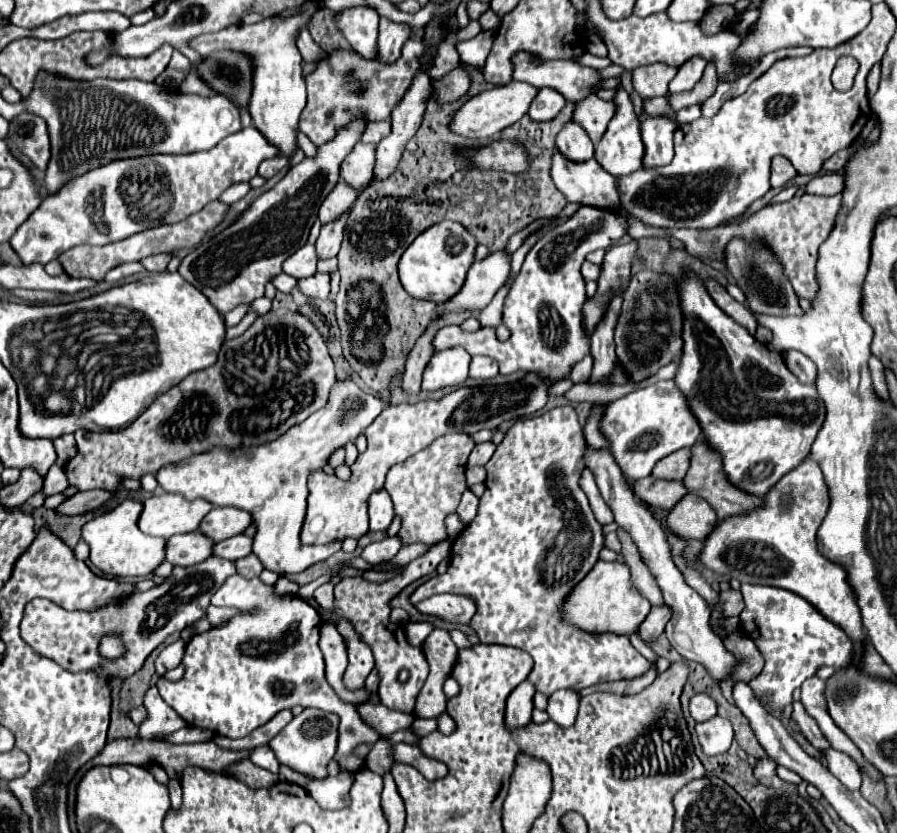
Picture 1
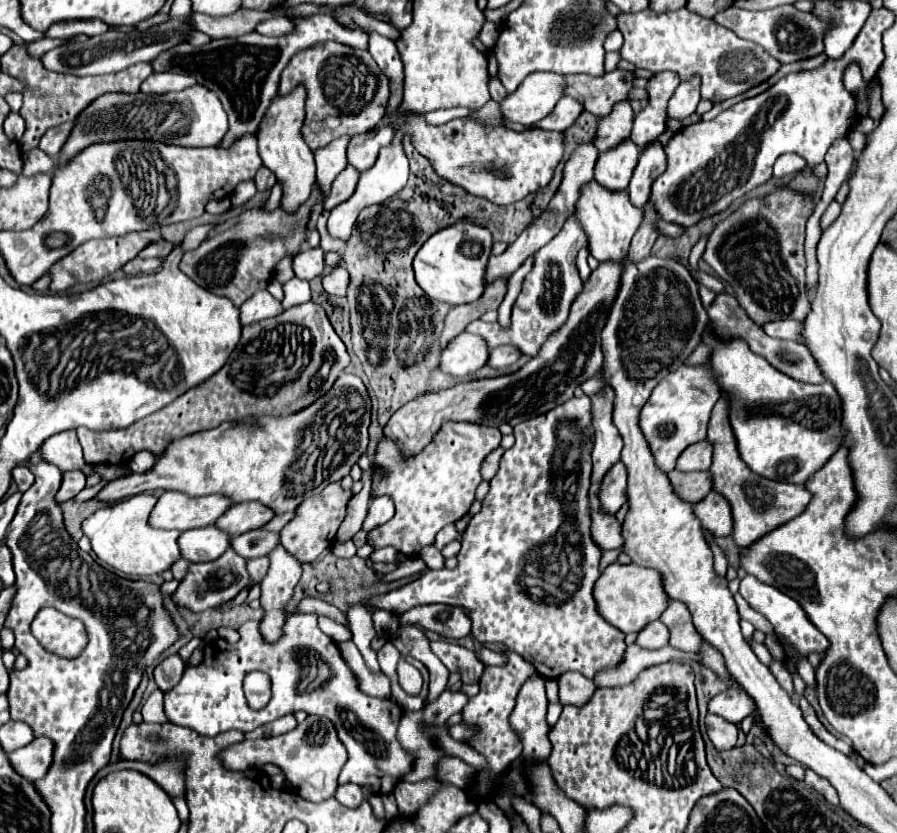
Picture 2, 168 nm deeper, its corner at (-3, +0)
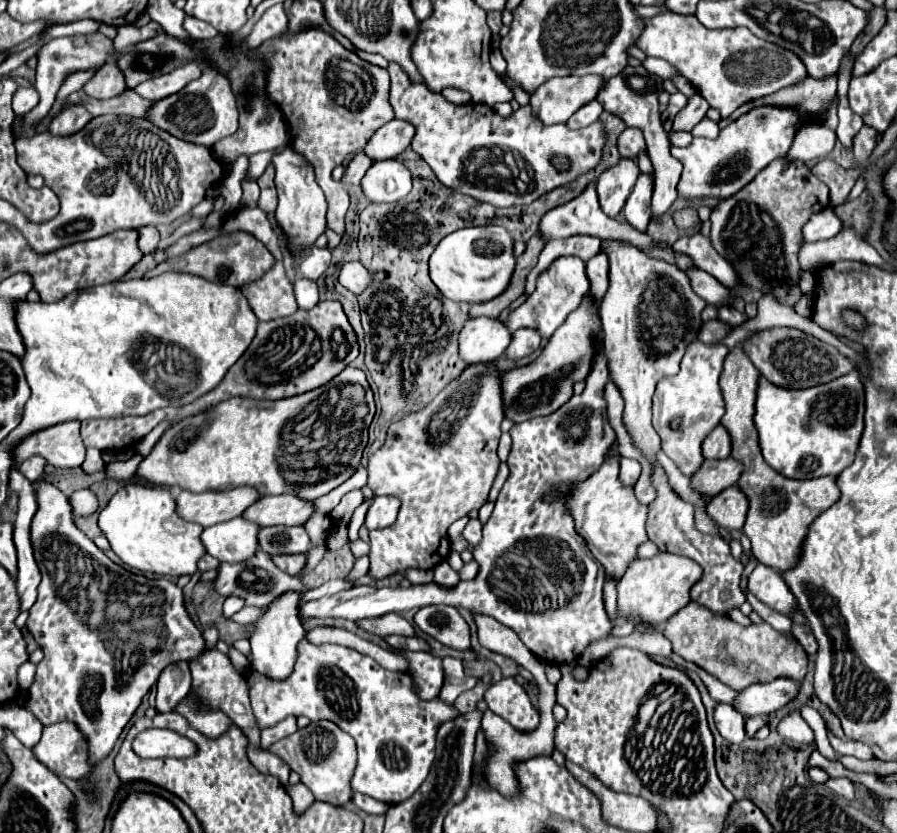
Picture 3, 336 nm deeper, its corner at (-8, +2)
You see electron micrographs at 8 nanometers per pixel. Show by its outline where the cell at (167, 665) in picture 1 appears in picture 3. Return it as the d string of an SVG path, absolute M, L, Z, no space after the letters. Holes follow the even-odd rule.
M173 663L167 667L157 683L157 711L171 713L187 697L191 689L191 673L187 663Z

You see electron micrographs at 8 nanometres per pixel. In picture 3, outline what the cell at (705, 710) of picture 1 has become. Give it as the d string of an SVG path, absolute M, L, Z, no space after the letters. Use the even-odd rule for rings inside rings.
M777 679L767 685L751 685L739 691L735 709L741 715L771 713L797 699L799 691L801 691L801 683L793 679Z

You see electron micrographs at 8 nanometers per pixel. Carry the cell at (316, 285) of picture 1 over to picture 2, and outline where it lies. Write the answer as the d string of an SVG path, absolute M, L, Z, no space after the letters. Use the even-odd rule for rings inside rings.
M336 267L334 271L322 277L322 287L328 295L346 295L348 271L344 267Z

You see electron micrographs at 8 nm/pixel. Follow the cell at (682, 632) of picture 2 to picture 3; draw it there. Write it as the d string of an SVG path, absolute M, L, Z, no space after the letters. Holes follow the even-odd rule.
M695 601L685 605L665 623L663 635L671 641L673 651L679 657L705 669L735 691L741 691L751 683L771 683L781 677L803 681L807 673L807 653L791 635L779 635L769 623L739 625L729 615L715 615Z

